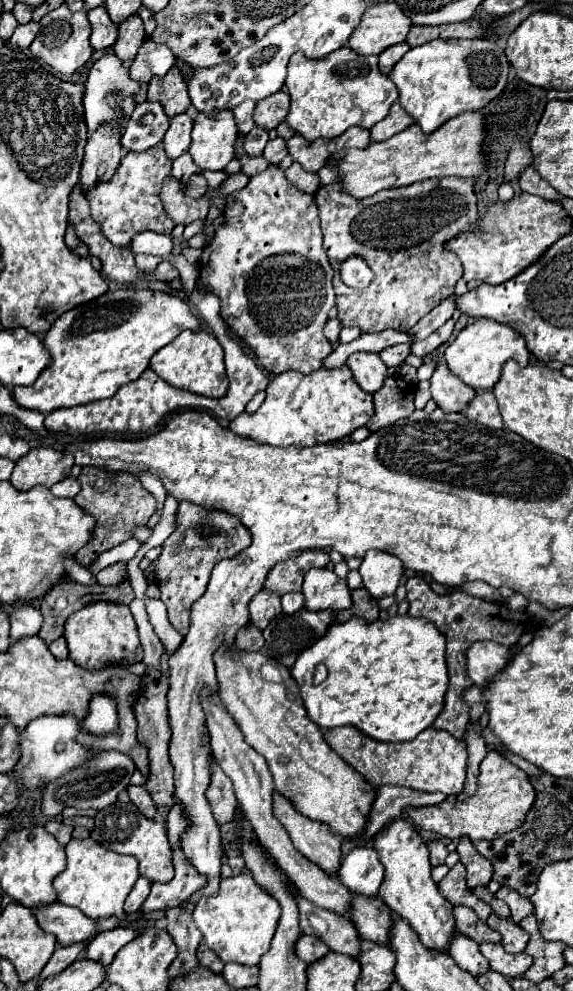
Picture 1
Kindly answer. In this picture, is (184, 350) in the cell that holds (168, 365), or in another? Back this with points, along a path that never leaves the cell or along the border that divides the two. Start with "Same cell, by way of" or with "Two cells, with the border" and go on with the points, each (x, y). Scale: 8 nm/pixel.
Same cell, by way of (178, 360)

